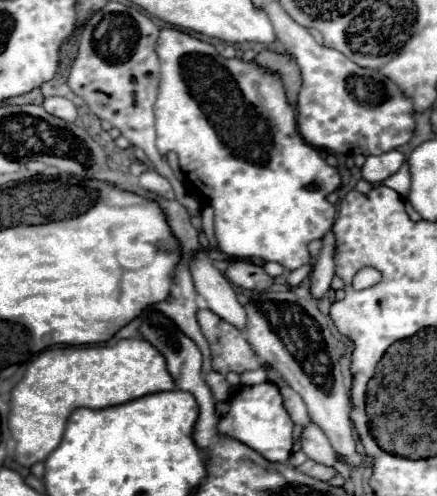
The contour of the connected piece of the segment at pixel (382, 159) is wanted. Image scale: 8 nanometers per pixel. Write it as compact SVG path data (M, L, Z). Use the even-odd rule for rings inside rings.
M389 151L383 155L371 155L367 157L365 165L361 167L361 175L369 183L381 183L389 175L397 173L397 169L403 165L405 155L399 151Z

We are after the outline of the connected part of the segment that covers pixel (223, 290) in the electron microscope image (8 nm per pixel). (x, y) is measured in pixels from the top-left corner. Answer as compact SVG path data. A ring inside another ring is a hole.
M195 251L189 259L189 271L199 295L207 299L211 311L215 311L221 319L229 321L237 329L245 329L245 309L237 301L237 293L229 279L213 267L205 251Z

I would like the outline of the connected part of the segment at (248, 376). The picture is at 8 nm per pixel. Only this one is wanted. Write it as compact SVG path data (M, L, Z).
M260 368L254 371L248 371L240 376L242 386L251 386L262 383L267 380L266 372L264 368Z

